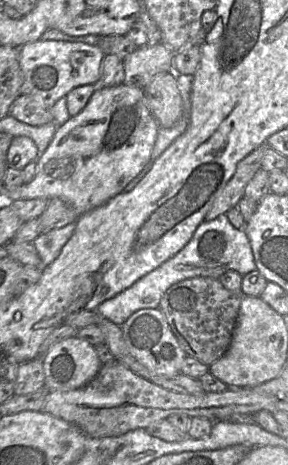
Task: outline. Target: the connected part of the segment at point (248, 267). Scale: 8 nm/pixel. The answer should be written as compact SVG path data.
M226 214L211 221L203 221L196 229L189 243L175 256L148 273L133 285L101 303L95 311L103 318L122 326L136 311L160 306L164 293L173 285L194 277L220 279L227 271L234 270L243 277L256 271L250 241L243 230L236 229Z

